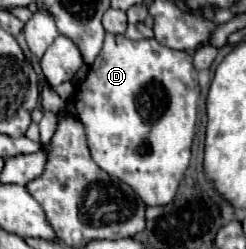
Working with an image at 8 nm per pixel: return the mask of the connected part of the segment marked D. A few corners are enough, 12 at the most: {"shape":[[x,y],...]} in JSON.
{"shape":[[106,33],[74,97],[94,163],[168,205],[190,163],[190,53]]}

